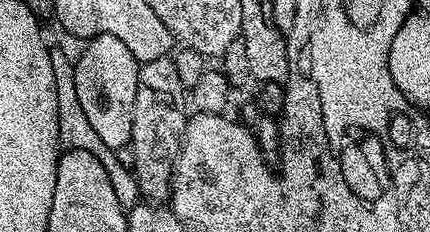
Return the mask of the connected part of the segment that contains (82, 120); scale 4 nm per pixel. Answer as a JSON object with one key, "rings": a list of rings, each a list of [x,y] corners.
{"rings":[[[57,49],[51,51],[51,64],[53,65],[53,81],[57,81],[57,121],[59,122],[59,146],[63,151],[72,151],[73,149],[85,149],[101,161],[109,182],[113,184],[113,193],[117,197],[117,205],[121,205],[123,210],[128,212],[135,208],[136,203],[140,202],[141,196],[139,186],[135,180],[134,174],[126,171],[117,161],[117,155],[109,145],[105,145],[101,138],[93,131],[89,125],[85,112],[81,109],[80,98],[77,97],[76,82],[74,80],[75,64],[72,56],[69,57],[63,51]]]}

